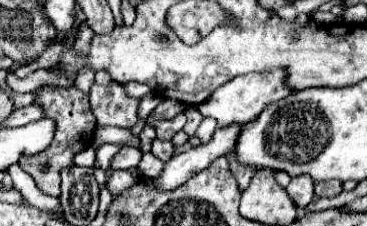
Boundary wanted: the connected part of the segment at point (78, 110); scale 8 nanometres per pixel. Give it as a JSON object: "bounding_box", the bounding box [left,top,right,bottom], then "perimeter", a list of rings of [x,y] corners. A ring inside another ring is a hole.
{"bounding_box":[21,88,95,196],"perimeter":[[[39,88],[37,90],[37,104],[45,108],[45,116],[53,118],[57,122],[57,132],[53,138],[53,144],[39,156],[35,158],[21,158],[21,166],[31,166],[33,170],[27,170],[37,188],[49,196],[59,196],[61,194],[61,170],[73,166],[73,156],[91,146],[93,142],[93,132],[95,132],[95,118],[89,106],[89,96],[83,94],[79,88],[75,90],[65,90],[65,88]]]}

